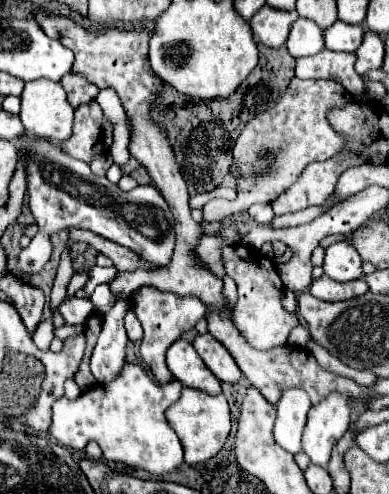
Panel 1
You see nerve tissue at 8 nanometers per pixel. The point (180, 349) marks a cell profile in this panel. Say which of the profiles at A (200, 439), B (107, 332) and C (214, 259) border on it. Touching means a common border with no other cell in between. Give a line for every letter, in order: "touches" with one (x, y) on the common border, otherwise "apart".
A: touches (201, 390)
B: apart
C: apart

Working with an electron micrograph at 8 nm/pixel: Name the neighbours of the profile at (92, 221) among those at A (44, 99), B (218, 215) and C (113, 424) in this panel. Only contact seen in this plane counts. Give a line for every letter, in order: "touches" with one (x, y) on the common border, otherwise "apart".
A: touches (47, 140)
B: apart
C: apart

